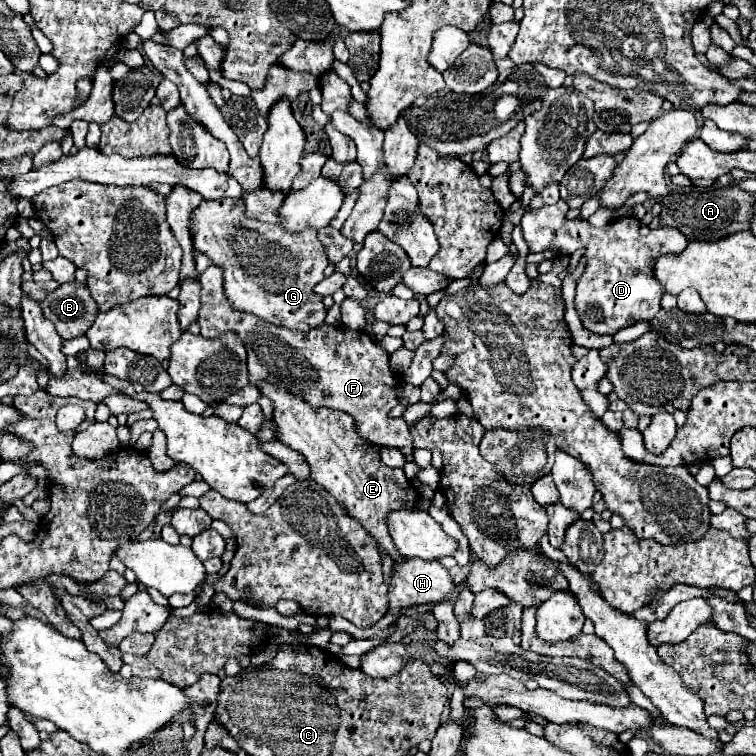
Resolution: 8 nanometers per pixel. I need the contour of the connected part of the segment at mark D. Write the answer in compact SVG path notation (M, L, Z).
M558 200L552 206L526 212L522 216L522 232L530 252L556 250L556 256L570 256L584 248L586 268L576 284L576 308L584 328L596 334L616 334L640 320L652 320L660 310L660 296L664 288L652 276L652 258L666 252L682 252L686 236L678 228L658 228L640 236L640 220L632 216L616 218L602 228L592 226L584 218L568 220L568 204Z

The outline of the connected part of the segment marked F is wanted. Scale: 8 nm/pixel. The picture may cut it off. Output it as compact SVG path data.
M212 264L200 276L200 284L202 306L198 322L206 338L216 338L224 330L236 330L244 346L266 346L248 354L252 386L260 384L260 380L280 380L280 384L288 384L288 392L296 392L296 396L312 404L312 408L326 406L350 414L358 422L358 434L372 444L396 448L412 446L406 420L388 416L390 410L400 404L398 388L402 386L402 376L392 370L390 354L370 334L346 326L330 326L326 322L312 328L308 334L300 334L258 320L252 314L242 314L228 304L222 288L222 270Z

